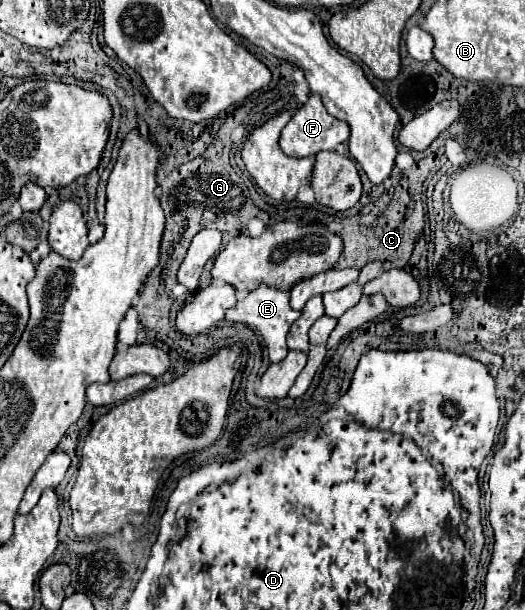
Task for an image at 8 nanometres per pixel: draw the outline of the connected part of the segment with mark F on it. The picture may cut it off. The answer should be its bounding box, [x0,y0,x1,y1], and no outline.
[279,95,349,157]

